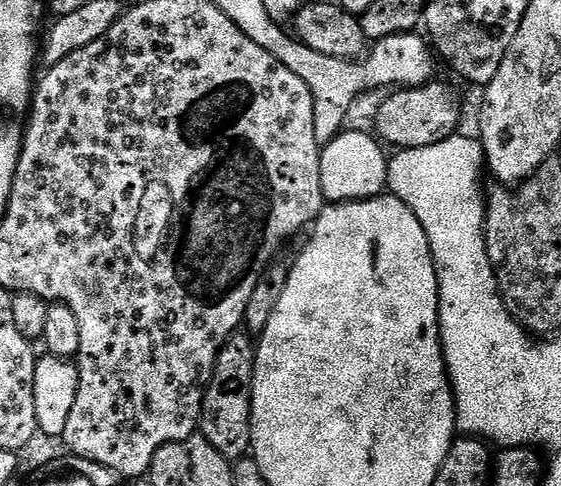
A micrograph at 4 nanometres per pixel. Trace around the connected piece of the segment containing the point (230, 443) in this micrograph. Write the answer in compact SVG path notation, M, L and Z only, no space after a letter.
M244 333L230 336L218 353L200 410L199 434L229 461L245 458L252 450L252 368L256 366L256 348L247 337Z

